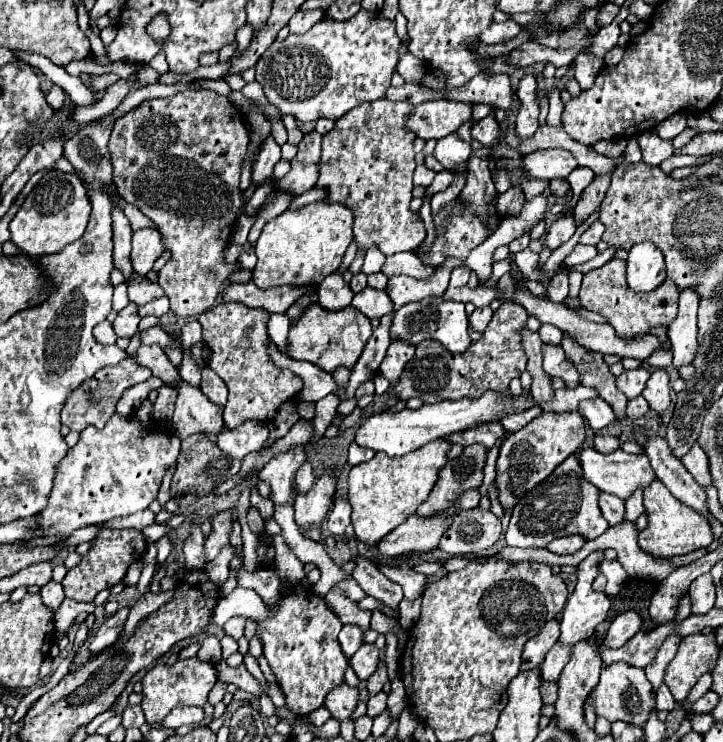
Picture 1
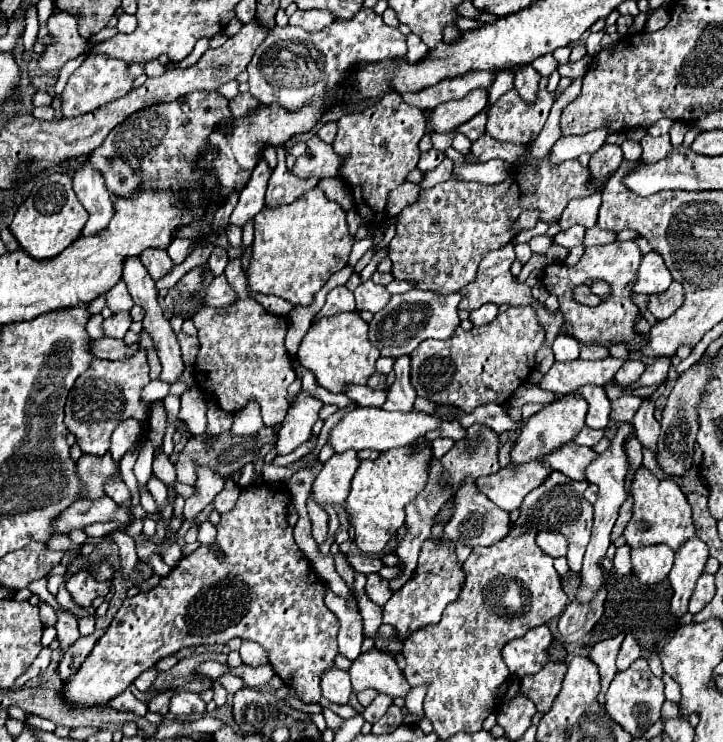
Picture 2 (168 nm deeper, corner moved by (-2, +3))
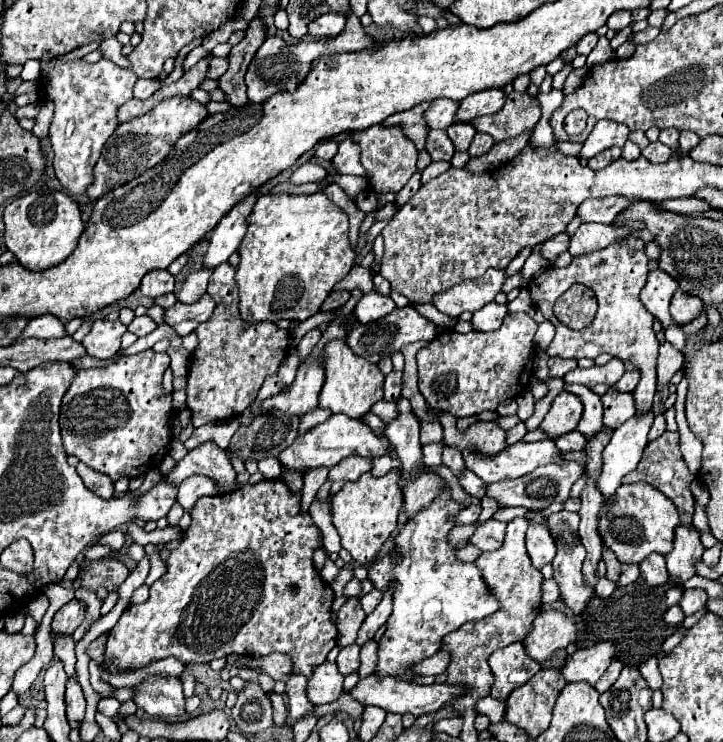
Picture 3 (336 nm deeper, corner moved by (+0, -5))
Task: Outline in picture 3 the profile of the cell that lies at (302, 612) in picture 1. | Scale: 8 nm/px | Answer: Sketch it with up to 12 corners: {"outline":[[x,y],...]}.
{"outline":[[281,478],[193,508],[103,670],[337,646]]}

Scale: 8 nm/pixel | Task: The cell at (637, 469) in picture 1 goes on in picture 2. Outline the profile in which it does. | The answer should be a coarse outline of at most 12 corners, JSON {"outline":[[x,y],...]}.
{"outline":[[575,442],[545,454],[553,470],[581,480],[597,454]]}

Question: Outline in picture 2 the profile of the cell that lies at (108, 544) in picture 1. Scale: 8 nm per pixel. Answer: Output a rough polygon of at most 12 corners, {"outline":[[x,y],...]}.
{"outline":[[79,570],[67,590],[73,602],[89,608],[97,596],[105,596],[111,582],[97,582],[89,570]]}

